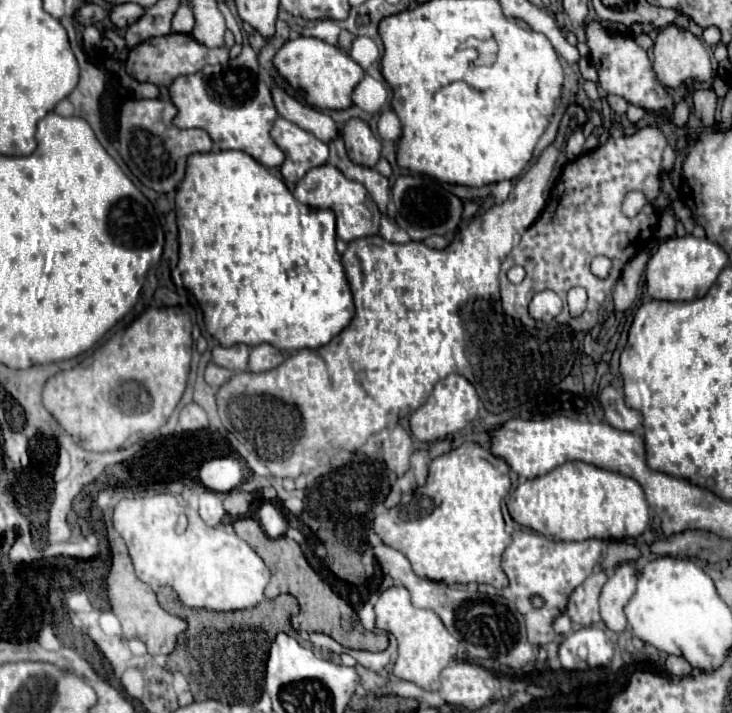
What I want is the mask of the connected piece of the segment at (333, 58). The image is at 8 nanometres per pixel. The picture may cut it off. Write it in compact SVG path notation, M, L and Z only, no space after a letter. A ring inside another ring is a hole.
M298 37L286 41L274 55L274 67L292 89L302 89L306 101L318 109L348 109L352 105L350 93L364 75L364 69L352 61L350 55L316 37Z

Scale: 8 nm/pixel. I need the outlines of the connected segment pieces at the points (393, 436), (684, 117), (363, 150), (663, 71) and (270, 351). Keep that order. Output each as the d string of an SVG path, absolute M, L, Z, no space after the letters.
M396 425L390 429L388 439L382 445L382 453L384 453L386 467L394 471L398 477L408 471L410 455L414 453L414 443L402 425Z
M685 95L680 103L675 107L674 114L672 117L672 123L675 128L682 128L688 120L689 107L687 103L687 96Z
M350 119L344 129L342 129L342 139L346 143L346 151L348 157L362 167L370 167L374 169L378 159L380 159L380 151L382 145L380 141L372 135L368 123L364 123L362 119Z
M668 25L658 33L654 41L654 71L660 83L668 89L688 83L704 83L712 75L716 75L710 65L710 55L702 39L698 39L688 29L680 29L678 25Z
M262 343L262 345L256 345L252 347L250 351L250 371L254 373L260 373L260 371L268 371L268 369L274 369L276 365L280 365L284 361L284 355L268 345L268 343Z

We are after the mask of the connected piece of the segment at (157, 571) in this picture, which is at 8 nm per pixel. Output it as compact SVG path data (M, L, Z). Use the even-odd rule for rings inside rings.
M170 493L122 499L114 507L114 529L128 545L138 579L152 587L174 587L180 601L188 607L240 611L264 601L270 569L256 551L236 533L228 533L222 527L208 527L196 513L192 513L192 521L188 517L186 529L180 529L182 515L184 505Z

